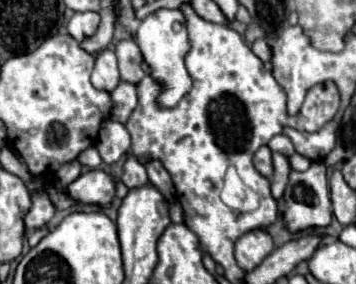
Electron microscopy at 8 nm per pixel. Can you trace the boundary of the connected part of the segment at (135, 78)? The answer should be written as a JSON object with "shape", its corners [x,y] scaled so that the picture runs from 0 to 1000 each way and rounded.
{"shape":[[[354,137],[326,162],[323,190],[334,211],[334,254],[340,275],[368,289],[368,296],[390,296],[396,275],[410,264],[396,239],[396,176],[379,141]]]}

